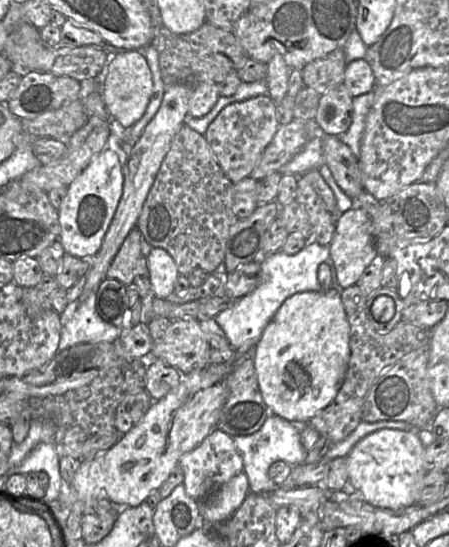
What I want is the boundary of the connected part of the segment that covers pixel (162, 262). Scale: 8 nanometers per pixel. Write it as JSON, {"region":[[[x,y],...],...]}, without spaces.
{"region":[[[152,247],[147,256],[147,263],[153,295],[160,299],[171,296],[179,276],[172,256],[165,249]]]}

